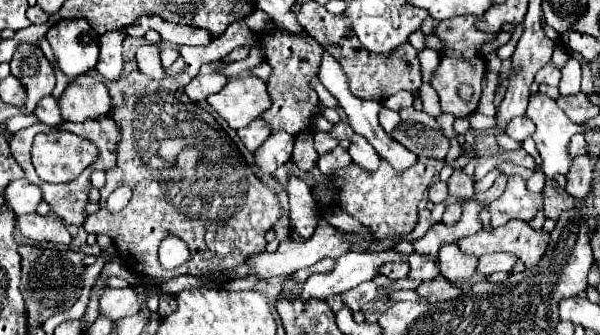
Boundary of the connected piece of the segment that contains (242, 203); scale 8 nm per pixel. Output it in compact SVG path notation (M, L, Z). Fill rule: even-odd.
M92 69L88 75L92 75L94 79L102 81L108 87L112 97L112 117L120 127L122 141L118 143L118 165L116 169L106 173L106 185L100 191L102 195L100 211L96 215L88 215L84 223L86 233L108 235L114 241L122 261L130 263L126 267L134 275L148 277L148 279L170 279L178 275L220 279L218 275L220 271L228 271L244 263L246 257L254 253L262 253L266 247L266 239L264 239L266 231L272 229L272 225L282 215L276 193L254 177L252 169L246 165L238 147L232 143L232 139L228 139L226 131L218 125L218 121L208 111L200 111L198 105L192 103L188 95L184 95L184 87L188 85L190 77L182 73L182 87L170 83L168 89L162 89L160 83L152 83L140 71L132 71L130 75L120 77L118 81L110 81L98 75L96 69ZM120 185L128 185L132 189L132 199L128 203L128 209L122 209L120 213L110 213L106 209L106 199ZM212 223L234 227L238 235L238 245L236 245L238 251L232 251L224 257L218 257L212 251L208 251L204 243L204 233ZM168 235L176 235L184 239L192 253L192 259L176 269L164 269L158 263L158 247L162 239Z

